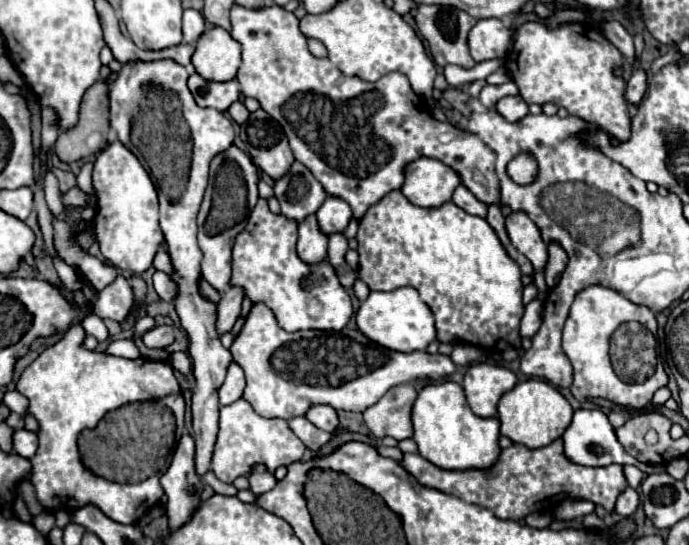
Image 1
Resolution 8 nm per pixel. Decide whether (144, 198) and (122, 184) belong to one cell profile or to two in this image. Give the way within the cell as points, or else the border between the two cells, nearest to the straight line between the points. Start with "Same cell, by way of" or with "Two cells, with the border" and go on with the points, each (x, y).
Same cell, by way of (133, 188)

